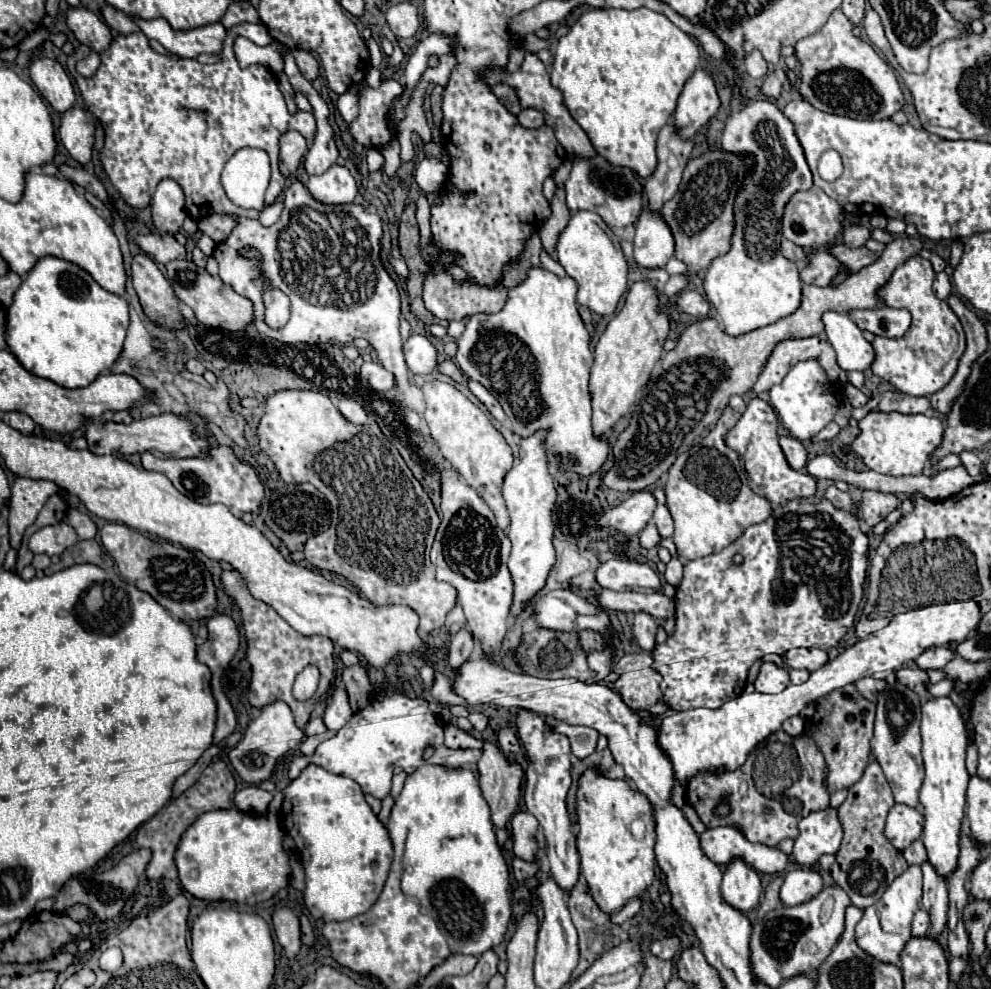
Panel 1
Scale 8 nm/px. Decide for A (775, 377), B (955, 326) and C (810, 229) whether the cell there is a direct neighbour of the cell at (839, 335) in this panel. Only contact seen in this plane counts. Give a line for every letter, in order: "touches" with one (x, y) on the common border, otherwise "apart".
A: touches (834, 353)
B: touches (875, 354)
C: apart

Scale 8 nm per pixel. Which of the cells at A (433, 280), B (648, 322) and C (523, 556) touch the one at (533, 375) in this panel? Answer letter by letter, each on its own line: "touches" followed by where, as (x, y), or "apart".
A: touches (492, 311)
B: touches (590, 401)
C: touches (544, 442)

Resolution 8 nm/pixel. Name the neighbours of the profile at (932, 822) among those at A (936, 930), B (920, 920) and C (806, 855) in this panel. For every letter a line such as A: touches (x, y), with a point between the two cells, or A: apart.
A: touches (935, 870)
B: apart
C: apart

